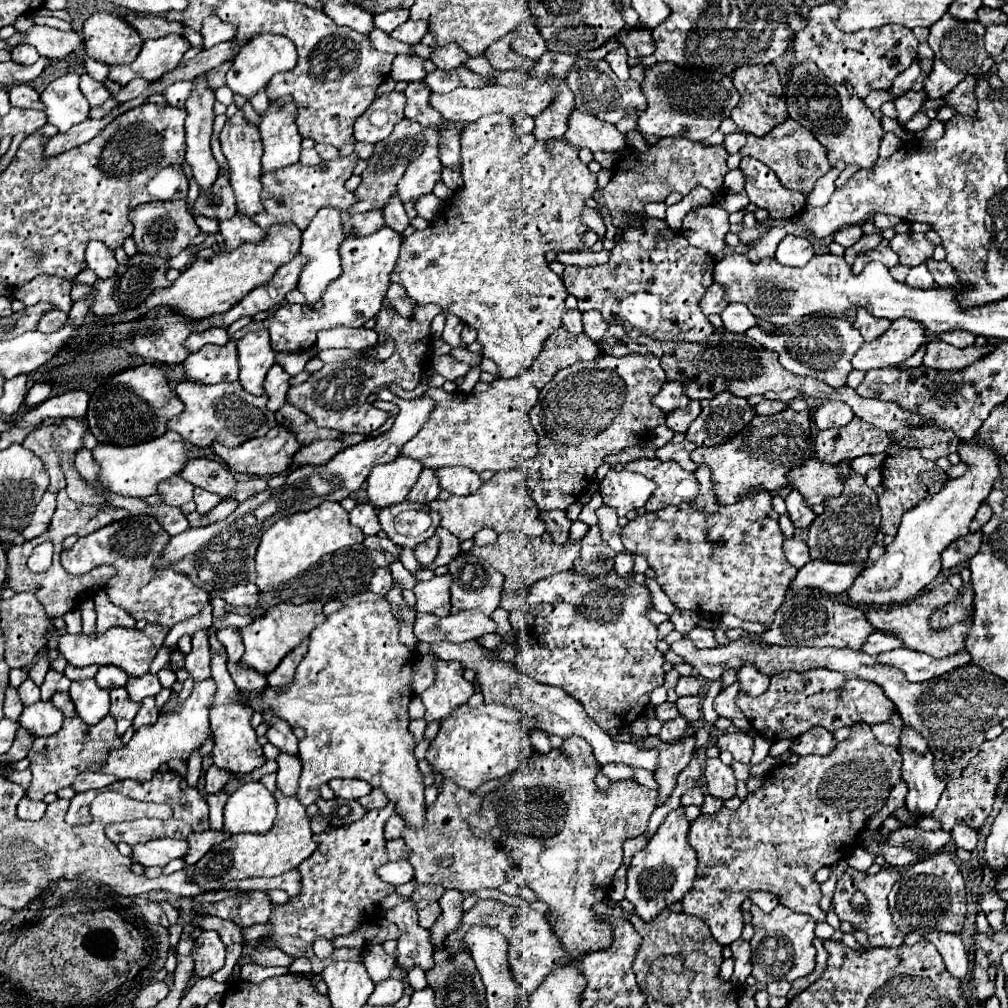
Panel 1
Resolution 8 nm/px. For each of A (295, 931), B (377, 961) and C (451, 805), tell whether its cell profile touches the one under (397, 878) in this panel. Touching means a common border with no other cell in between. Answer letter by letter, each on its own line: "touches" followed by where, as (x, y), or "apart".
A: touches (379, 875)
B: apart
C: touches (412, 867)

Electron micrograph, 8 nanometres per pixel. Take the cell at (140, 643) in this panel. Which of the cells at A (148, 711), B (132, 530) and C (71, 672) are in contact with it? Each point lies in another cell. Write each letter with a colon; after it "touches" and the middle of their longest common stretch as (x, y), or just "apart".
A: apart
B: touches (158, 624)
C: touches (82, 667)

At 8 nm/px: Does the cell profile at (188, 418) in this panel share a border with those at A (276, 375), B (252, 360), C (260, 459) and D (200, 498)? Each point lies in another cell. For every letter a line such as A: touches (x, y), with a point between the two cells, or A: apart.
A: touches (266, 404)
B: touches (247, 391)
C: touches (242, 442)
D: apart

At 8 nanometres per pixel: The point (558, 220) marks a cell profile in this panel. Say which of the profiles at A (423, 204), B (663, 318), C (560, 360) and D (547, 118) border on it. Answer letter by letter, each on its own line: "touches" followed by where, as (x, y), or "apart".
A: touches (438, 214)
B: touches (564, 286)
C: touches (541, 348)
D: touches (550, 138)

